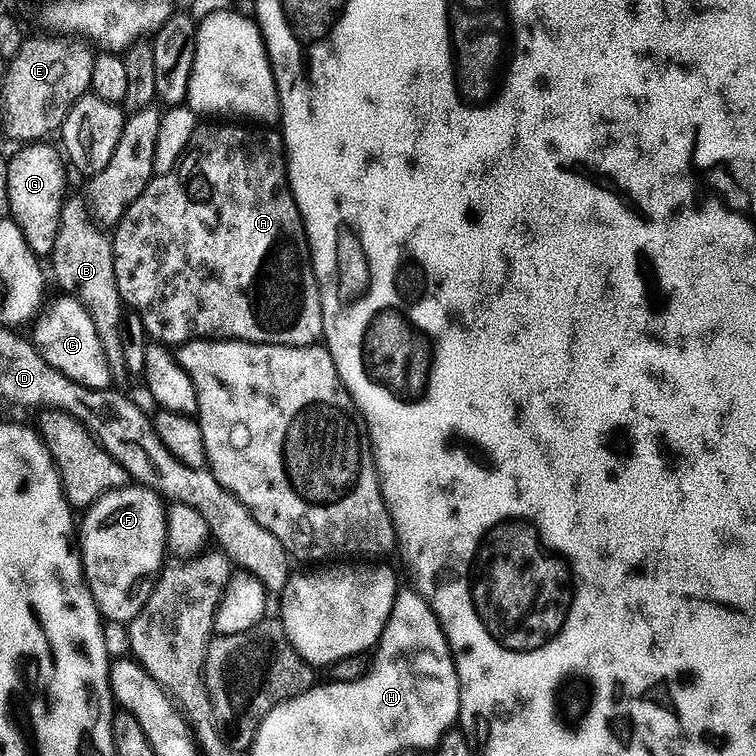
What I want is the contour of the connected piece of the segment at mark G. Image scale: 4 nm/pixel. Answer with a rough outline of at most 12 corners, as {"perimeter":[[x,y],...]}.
{"perimeter":[[33,142],[9,159],[11,219],[51,257],[68,192],[61,153]]}

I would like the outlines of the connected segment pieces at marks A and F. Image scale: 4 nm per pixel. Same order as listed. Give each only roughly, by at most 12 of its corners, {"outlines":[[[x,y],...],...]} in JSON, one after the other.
{"outlines":[[[197,127],[114,229],[165,346],[310,348],[279,131]],[[125,486],[87,509],[84,578],[128,626],[164,572],[168,508]]]}

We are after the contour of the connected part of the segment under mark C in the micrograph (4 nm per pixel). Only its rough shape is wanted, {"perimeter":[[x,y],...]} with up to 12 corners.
{"perimeter":[[71,298],[37,323],[44,361],[87,388],[113,387],[90,314]]}

